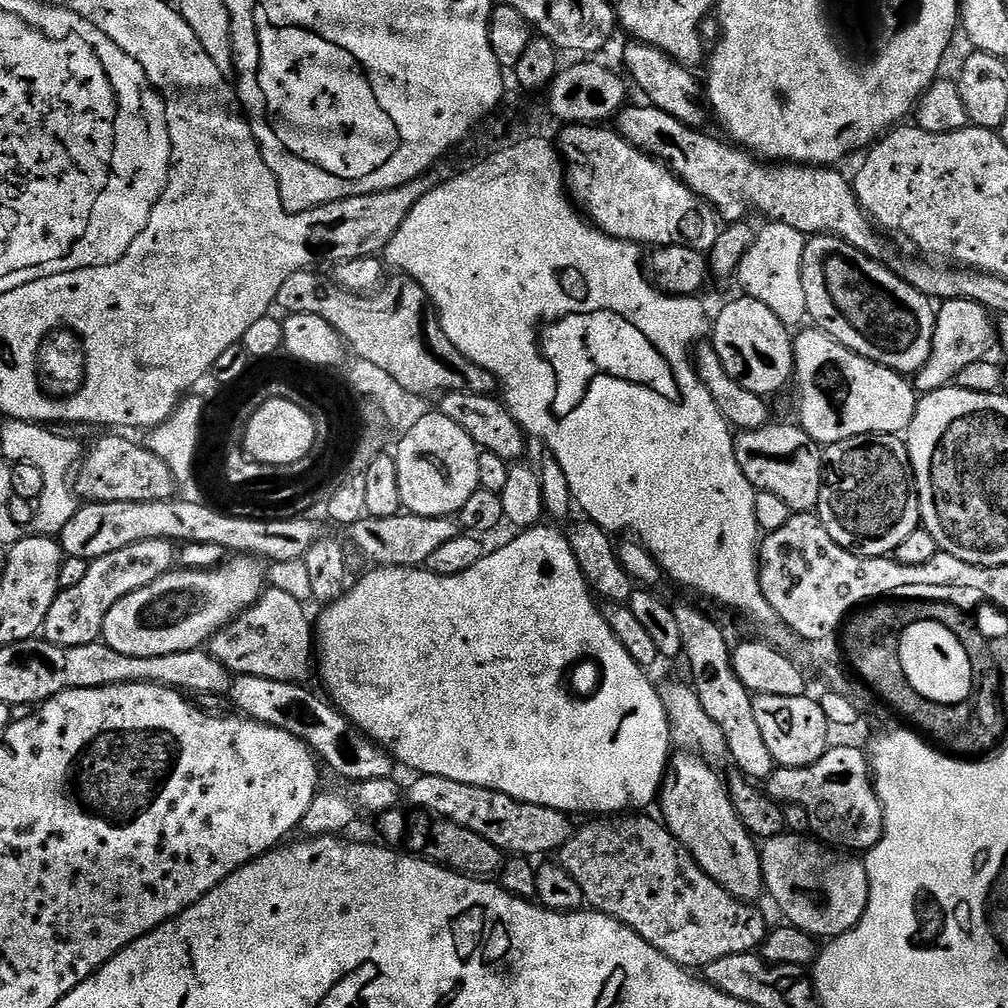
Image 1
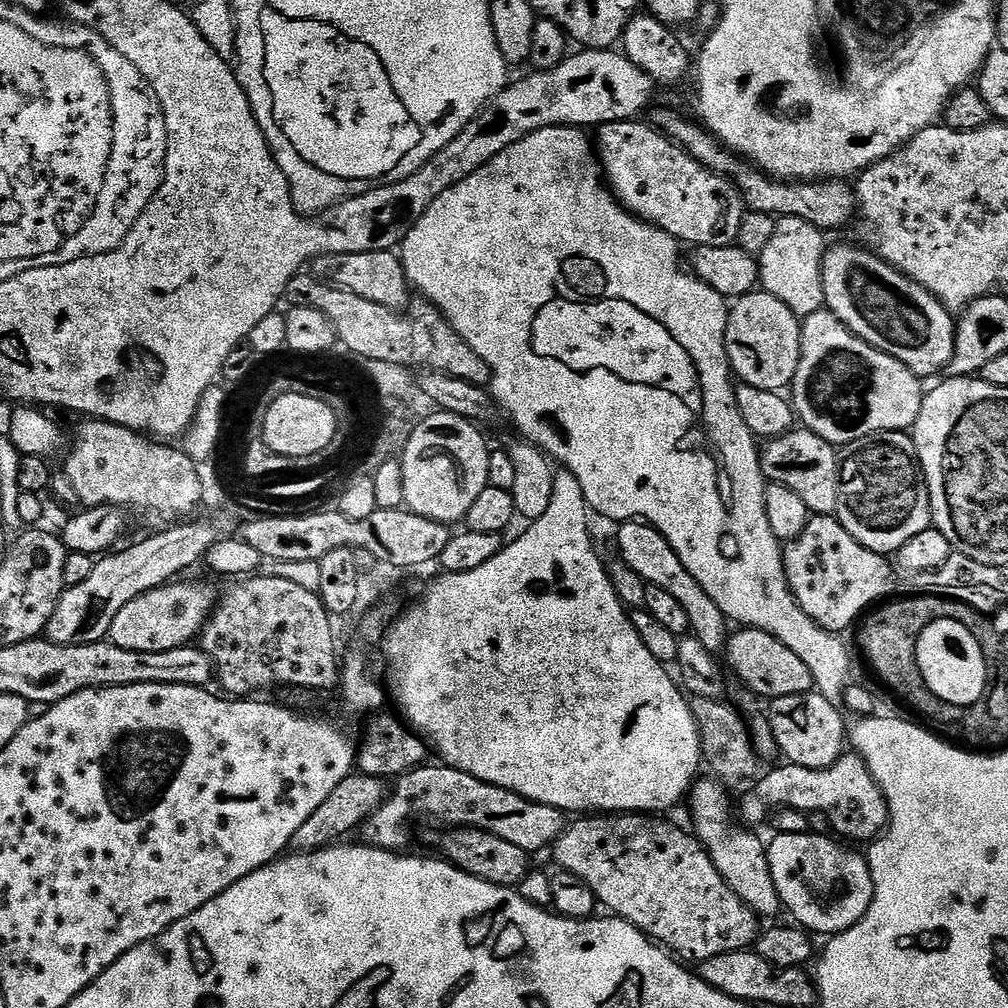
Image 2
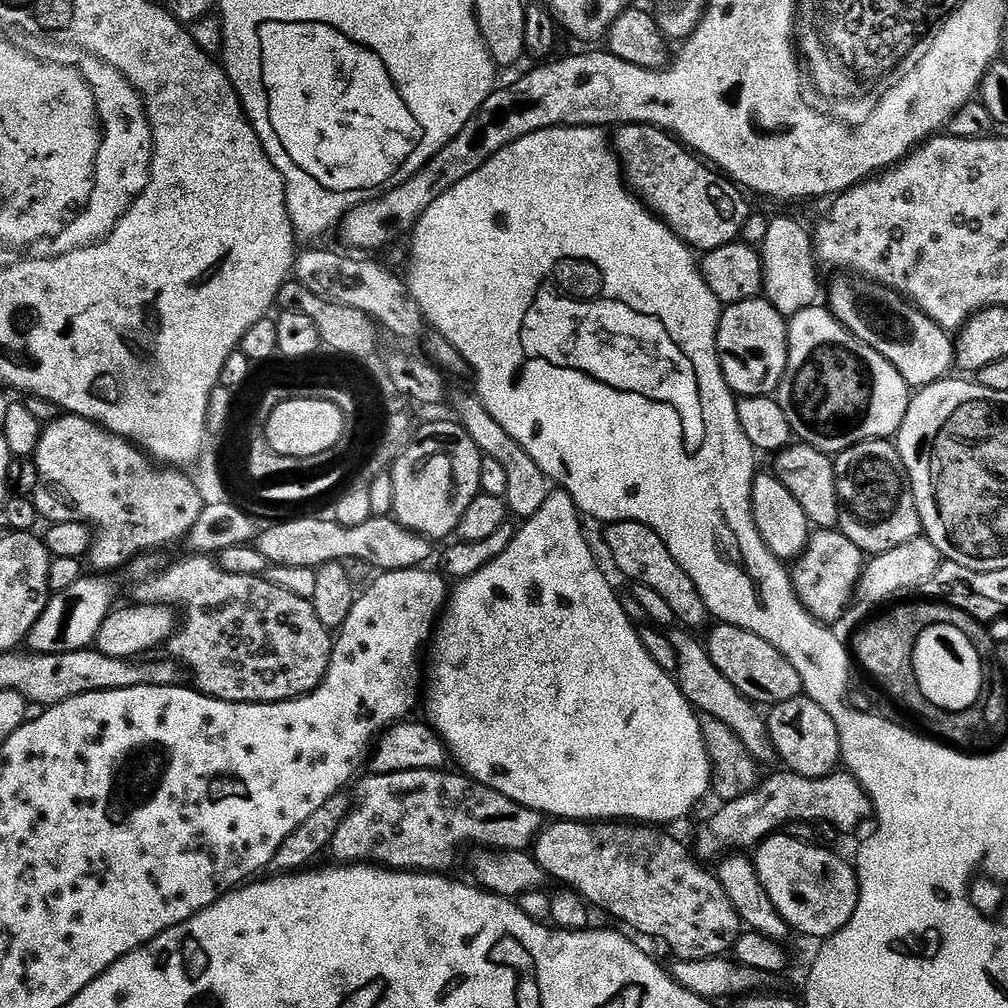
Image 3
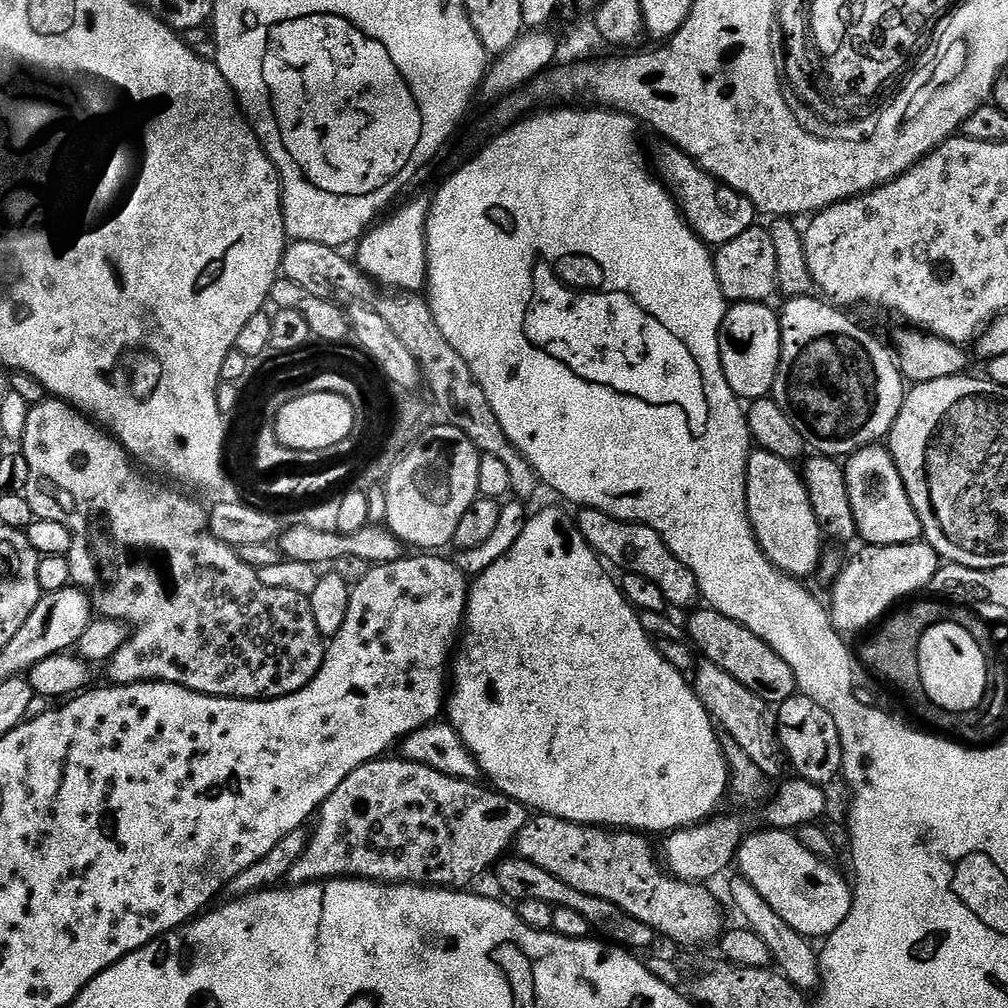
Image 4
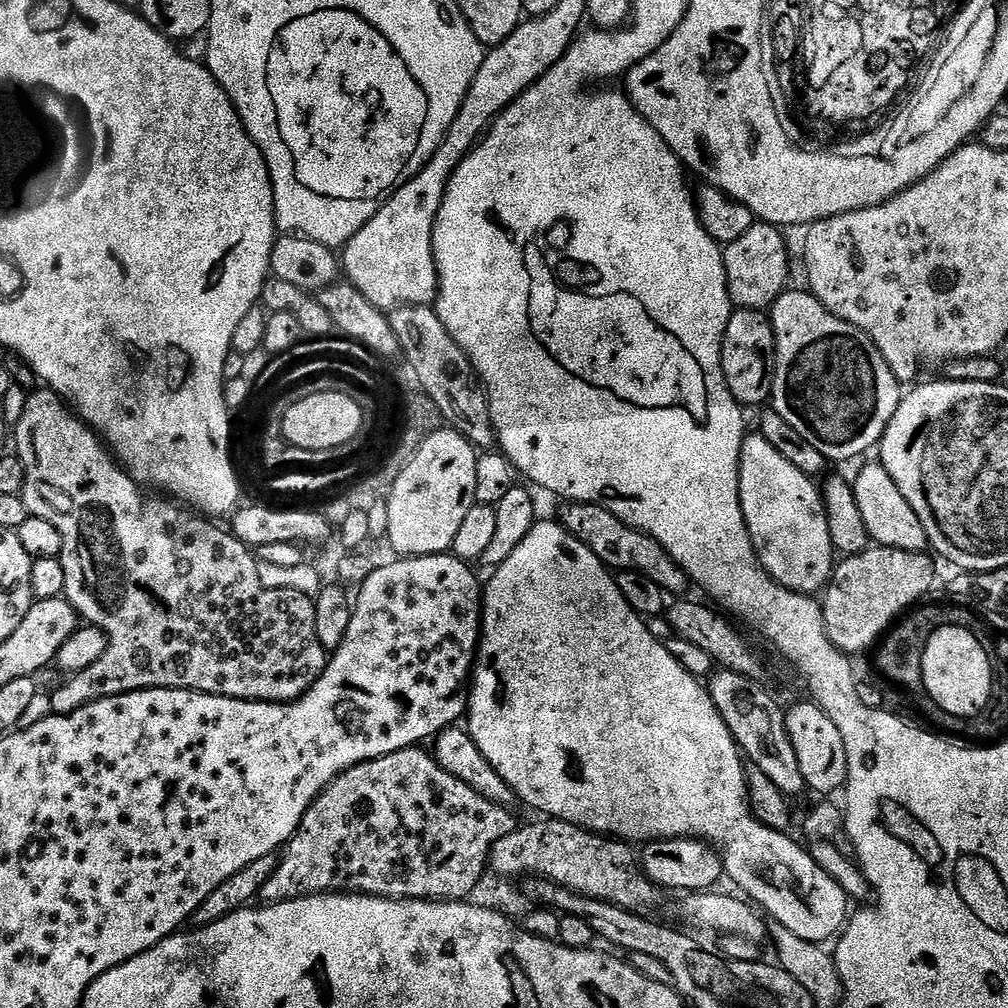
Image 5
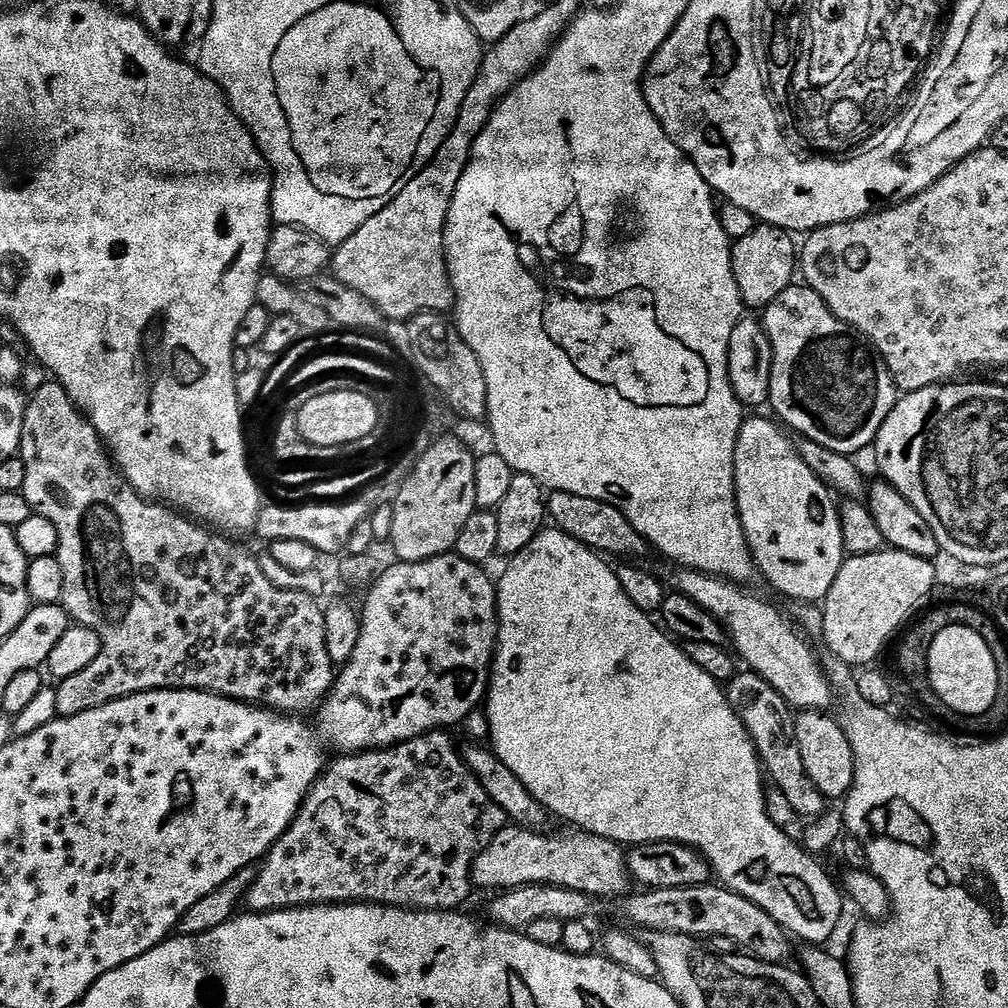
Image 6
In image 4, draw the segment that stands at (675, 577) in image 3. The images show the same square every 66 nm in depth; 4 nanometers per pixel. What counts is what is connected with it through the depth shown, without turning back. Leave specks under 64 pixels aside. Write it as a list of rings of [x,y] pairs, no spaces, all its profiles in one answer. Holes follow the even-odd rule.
[[[593,508],[583,509],[579,514],[581,516],[577,515],[575,522],[582,538],[586,538],[586,542],[594,549],[596,555],[607,561],[613,569],[621,568],[621,573],[633,572],[654,582],[658,586],[658,590],[662,590],[665,601],[671,607],[673,604],[676,608],[688,610],[697,603],[695,600],[698,600],[700,596],[700,588],[696,585],[695,574],[686,566],[682,566],[682,562],[678,562],[678,558],[674,558],[674,554],[668,549],[666,542],[662,542],[662,538],[657,532],[650,530],[650,526],[614,520],[611,516]]]

